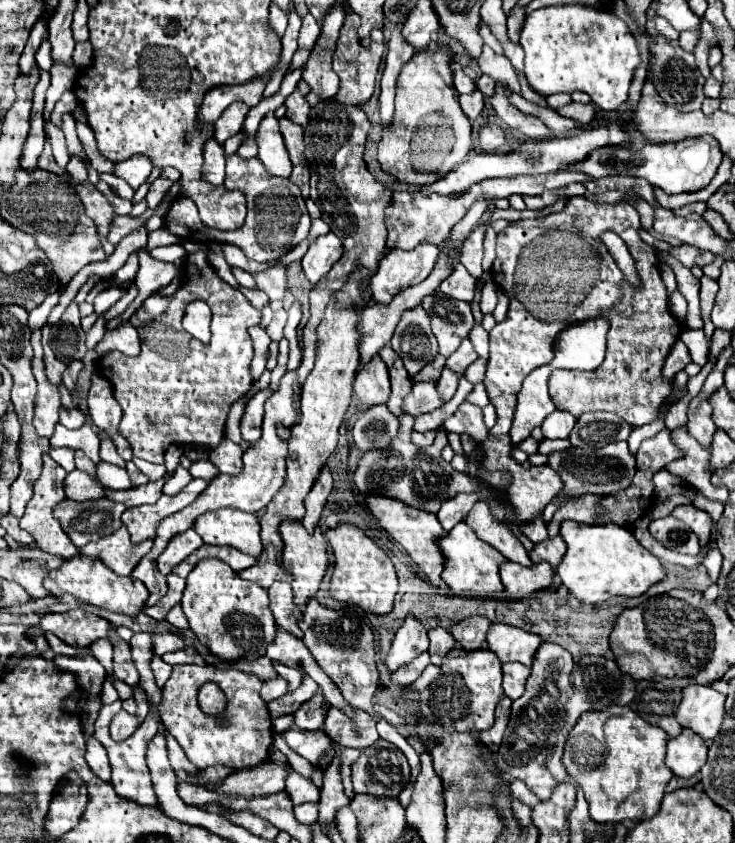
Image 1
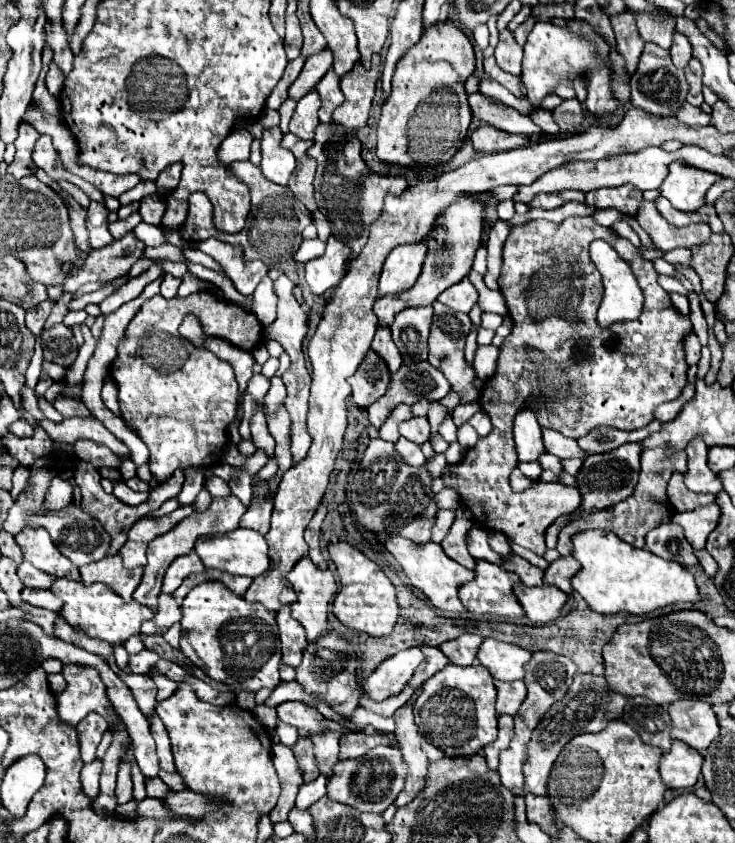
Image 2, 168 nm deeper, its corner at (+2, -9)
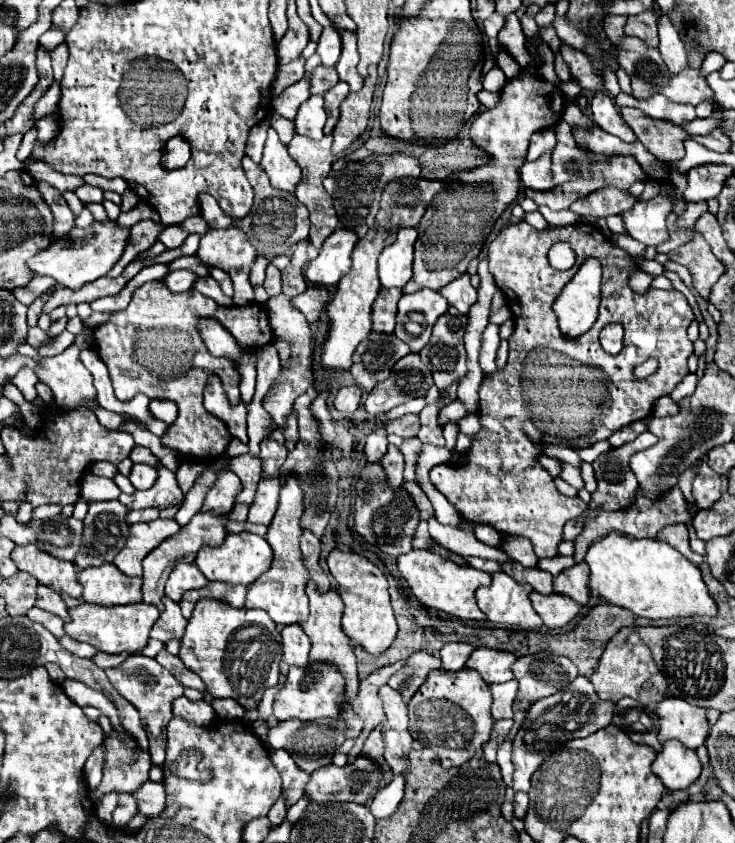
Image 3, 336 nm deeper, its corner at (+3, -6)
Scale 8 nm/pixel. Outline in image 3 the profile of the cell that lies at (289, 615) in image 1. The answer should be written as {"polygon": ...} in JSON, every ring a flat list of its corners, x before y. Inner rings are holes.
{"polygon":[[287,625,283,631,283,657,281,657,281,673,287,675,289,667,305,667,309,663,311,641,303,633,299,625]]}

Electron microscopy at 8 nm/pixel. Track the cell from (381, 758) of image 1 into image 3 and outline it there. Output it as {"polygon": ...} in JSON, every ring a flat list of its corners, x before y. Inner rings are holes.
{"polygon":[[357,757,357,761,353,765,345,765,345,767,335,767,335,765,325,765,317,771,311,773,311,779,305,787,305,795,309,797,309,801,317,801,317,803,329,803,329,801,355,801,359,805,367,805,367,801,371,801,375,797,375,793,385,787,387,781,381,775,379,767,367,759,367,757]]}

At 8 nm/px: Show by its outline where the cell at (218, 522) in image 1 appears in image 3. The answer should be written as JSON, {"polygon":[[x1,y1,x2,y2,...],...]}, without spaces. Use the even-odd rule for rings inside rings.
{"polygon":[[229,533,221,547,201,549,197,553,195,565,209,581,223,581,229,585,251,585,259,579,261,573,265,573,271,567,271,561,273,561,273,551,263,537,257,537,253,533,237,533,237,535]]}

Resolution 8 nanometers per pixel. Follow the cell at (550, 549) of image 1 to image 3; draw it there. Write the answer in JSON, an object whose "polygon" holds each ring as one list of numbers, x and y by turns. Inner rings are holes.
{"polygon":[[583,561,571,569,565,569,563,573,559,573,555,577,553,589,559,595,571,597,579,605,587,605,589,597,591,597,591,593,589,593,589,565]]}

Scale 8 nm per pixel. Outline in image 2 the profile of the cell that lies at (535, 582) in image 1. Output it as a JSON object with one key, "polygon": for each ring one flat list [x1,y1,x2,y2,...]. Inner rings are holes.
{"polygon":[[522,582,514,584,514,596,524,608,524,618,534,626,550,624,558,618,560,608,566,604,566,594,556,586,524,586]]}

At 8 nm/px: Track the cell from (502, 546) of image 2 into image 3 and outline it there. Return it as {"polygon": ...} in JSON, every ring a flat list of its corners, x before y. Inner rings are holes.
{"polygon":[[503,537,503,551,509,553,517,563,523,567,537,567,537,555,527,539,517,539,517,537]]}

